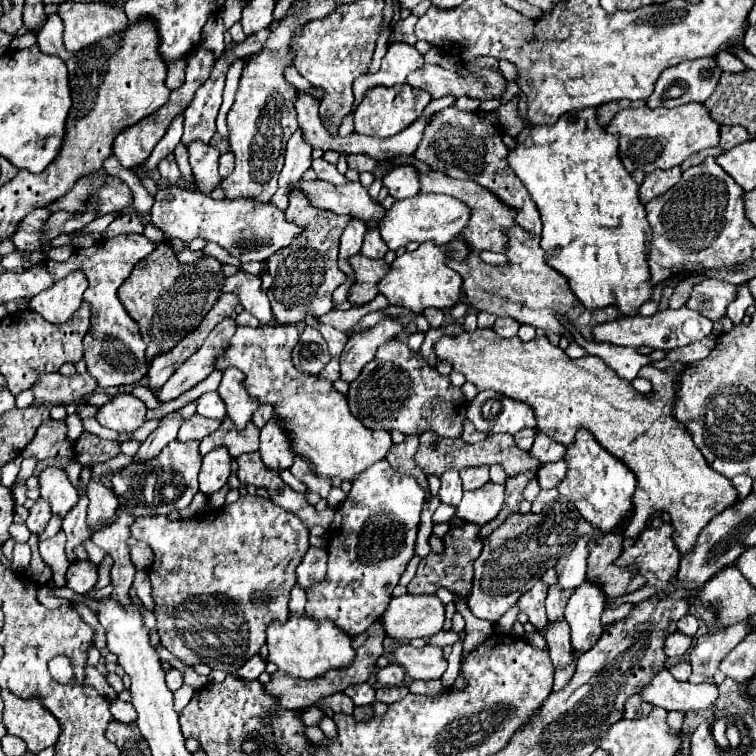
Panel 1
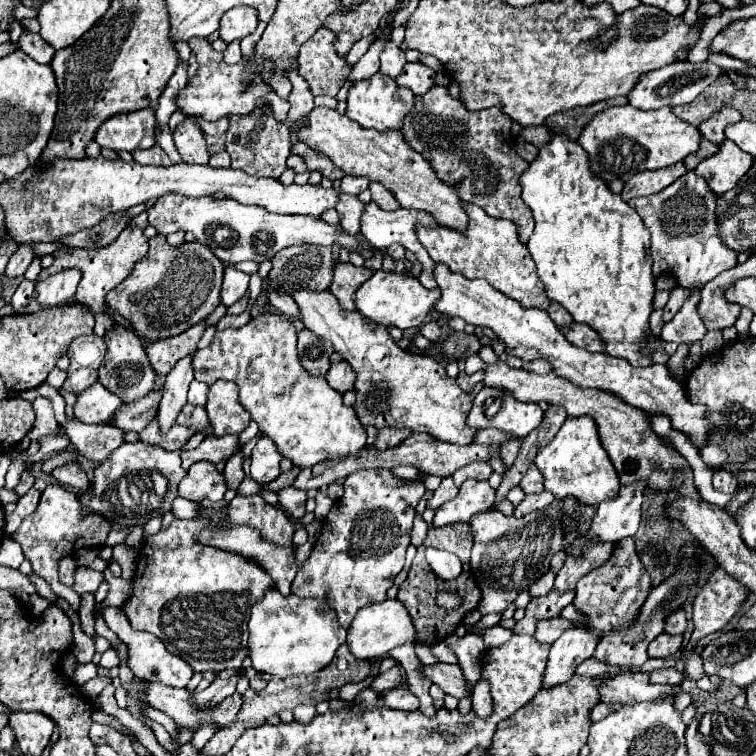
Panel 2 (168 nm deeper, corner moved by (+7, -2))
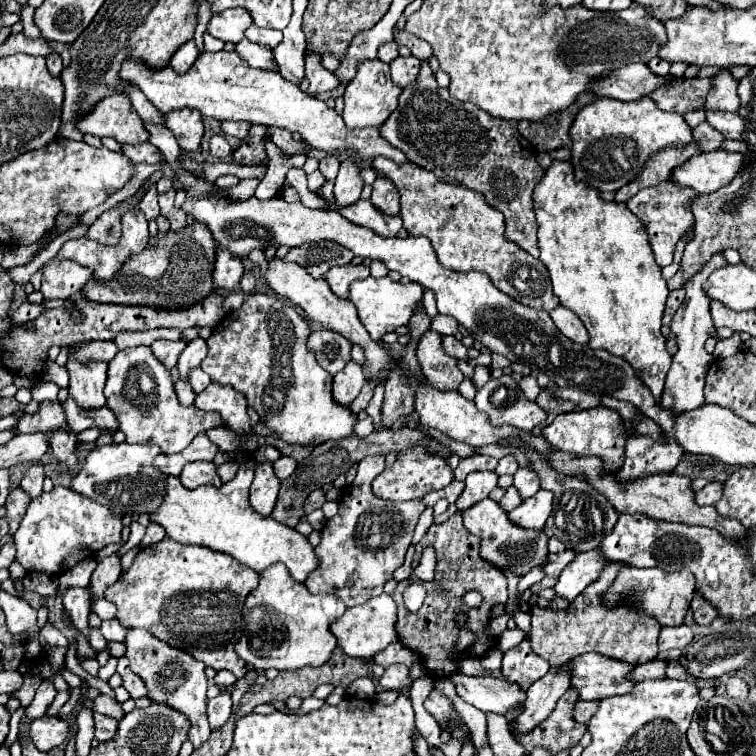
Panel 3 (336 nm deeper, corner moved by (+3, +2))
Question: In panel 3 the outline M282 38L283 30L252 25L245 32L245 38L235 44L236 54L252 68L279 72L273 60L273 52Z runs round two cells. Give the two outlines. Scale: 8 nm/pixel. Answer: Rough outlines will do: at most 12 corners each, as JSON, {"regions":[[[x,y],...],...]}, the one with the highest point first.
{"regions":[[[252,25],[245,32],[249,41],[269,48],[281,43],[283,30]],[[244,38],[236,54],[252,68],[279,72],[269,48]]]}

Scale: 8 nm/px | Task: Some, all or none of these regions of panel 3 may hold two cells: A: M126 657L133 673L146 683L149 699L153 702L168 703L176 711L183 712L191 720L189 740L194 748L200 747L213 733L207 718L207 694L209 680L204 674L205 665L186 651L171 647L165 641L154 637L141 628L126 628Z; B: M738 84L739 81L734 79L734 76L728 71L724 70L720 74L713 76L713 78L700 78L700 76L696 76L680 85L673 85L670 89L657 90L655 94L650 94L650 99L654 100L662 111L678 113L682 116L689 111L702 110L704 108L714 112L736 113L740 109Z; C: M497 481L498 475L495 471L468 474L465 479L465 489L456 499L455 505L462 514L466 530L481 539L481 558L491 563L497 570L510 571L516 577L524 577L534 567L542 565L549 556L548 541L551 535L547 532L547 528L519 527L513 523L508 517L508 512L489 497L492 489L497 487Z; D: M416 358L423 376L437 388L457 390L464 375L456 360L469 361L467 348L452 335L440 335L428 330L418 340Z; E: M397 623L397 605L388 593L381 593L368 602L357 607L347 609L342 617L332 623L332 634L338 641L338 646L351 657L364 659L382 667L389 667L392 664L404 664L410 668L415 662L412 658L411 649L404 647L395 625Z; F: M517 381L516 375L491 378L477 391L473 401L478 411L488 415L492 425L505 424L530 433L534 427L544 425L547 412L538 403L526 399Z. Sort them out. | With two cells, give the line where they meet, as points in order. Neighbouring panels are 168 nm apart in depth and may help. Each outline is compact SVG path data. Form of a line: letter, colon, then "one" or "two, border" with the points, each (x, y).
A: one
B: two, border (712, 78), (712, 89), (705, 98), (705, 107)
C: two, border (488, 497), (482, 498), (461, 512)
D: two, border (441, 335), (442, 348), (456, 359)
E: two, border (399, 642), (388, 645), (381, 650), (372, 658), (372, 662)
F: one

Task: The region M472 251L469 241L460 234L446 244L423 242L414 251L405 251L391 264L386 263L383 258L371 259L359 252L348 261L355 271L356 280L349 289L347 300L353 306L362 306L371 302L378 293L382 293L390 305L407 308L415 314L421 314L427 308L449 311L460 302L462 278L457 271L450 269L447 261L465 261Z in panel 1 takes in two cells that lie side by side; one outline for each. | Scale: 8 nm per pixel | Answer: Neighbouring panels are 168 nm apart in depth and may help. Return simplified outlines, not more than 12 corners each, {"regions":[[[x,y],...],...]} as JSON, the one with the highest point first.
{"regions":[[[462,234],[423,242],[394,259],[379,281],[390,305],[421,314],[460,302]],[[349,258],[356,280],[347,300],[362,306],[378,295],[390,271],[383,258]]]}

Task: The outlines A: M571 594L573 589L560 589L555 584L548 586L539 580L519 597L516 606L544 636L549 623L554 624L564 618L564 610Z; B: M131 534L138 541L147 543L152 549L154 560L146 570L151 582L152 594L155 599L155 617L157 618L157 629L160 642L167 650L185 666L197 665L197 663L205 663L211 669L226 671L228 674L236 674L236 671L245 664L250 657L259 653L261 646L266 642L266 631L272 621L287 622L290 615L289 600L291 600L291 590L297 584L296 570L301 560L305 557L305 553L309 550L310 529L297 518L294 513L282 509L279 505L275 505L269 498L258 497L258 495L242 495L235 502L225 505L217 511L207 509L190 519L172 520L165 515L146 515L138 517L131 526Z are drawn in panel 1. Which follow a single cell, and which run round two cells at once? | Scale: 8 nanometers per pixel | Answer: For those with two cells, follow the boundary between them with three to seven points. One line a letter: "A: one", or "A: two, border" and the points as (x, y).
A: two, border (548, 586), (544, 600), (545, 616), (548, 623)
B: one

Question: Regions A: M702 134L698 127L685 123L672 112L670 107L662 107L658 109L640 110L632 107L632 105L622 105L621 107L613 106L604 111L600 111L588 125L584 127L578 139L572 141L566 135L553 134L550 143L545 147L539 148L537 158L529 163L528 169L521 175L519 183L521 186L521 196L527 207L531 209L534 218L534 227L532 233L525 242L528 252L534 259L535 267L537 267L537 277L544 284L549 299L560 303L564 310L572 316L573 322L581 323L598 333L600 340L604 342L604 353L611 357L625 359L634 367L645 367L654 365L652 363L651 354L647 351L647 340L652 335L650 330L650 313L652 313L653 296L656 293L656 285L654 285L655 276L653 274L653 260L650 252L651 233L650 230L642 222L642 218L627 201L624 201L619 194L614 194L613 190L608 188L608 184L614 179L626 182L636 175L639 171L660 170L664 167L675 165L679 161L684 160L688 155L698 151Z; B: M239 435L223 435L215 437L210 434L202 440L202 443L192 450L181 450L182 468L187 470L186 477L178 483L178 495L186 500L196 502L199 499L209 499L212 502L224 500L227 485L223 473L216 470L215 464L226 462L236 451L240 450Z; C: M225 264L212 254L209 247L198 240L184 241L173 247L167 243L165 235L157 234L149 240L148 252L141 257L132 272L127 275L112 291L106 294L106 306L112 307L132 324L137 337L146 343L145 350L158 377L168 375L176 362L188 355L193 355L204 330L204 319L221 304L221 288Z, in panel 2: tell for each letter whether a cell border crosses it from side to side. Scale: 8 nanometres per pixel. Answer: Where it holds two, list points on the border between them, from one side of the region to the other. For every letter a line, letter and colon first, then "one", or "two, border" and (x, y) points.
A: two, border (576, 140), (587, 155), (591, 173), (607, 184)
B: two, border (214, 464), (209, 460), (198, 460), (186, 469)
C: two, border (203, 321), (190, 326), (178, 334), (160, 338), (157, 341), (146, 344)

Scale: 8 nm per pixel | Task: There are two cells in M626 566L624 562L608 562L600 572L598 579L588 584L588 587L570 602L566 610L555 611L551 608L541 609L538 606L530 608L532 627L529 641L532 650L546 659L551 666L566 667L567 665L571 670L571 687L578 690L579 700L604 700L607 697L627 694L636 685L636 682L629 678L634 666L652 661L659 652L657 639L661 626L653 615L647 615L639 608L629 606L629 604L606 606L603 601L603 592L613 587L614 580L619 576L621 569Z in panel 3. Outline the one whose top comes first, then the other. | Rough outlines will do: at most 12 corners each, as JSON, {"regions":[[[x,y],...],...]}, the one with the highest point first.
{"regions":[[[608,562],[566,610],[531,607],[532,650],[566,667],[591,651],[634,666],[655,659],[655,617],[603,592]],[[595,651],[567,667],[579,700],[625,695],[634,665]]]}

